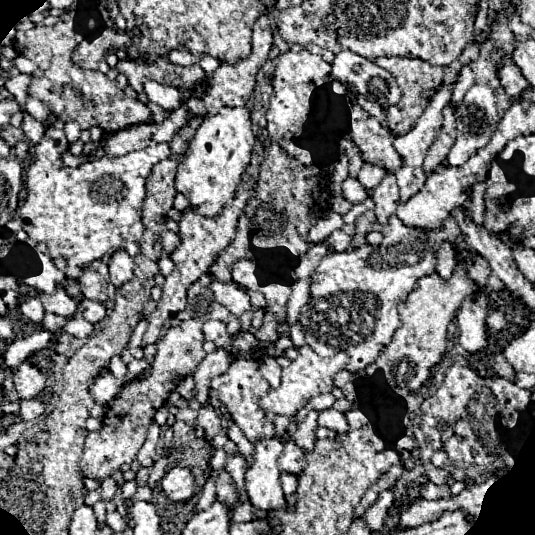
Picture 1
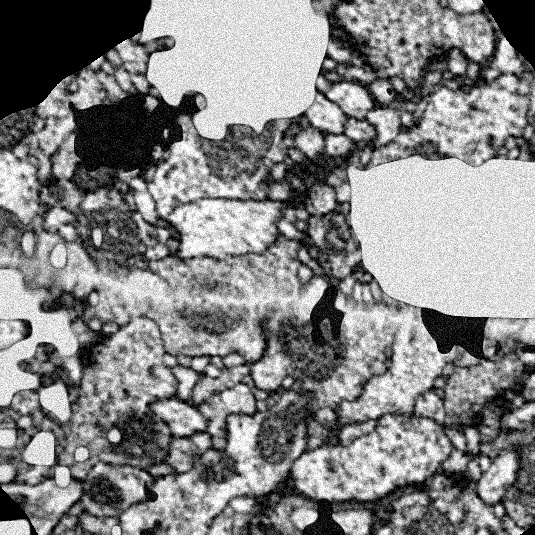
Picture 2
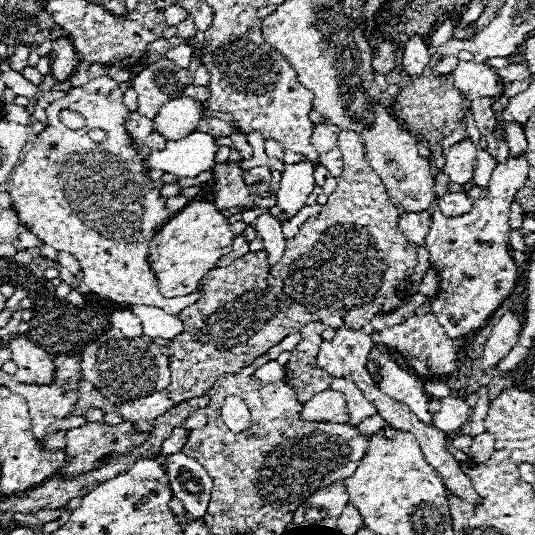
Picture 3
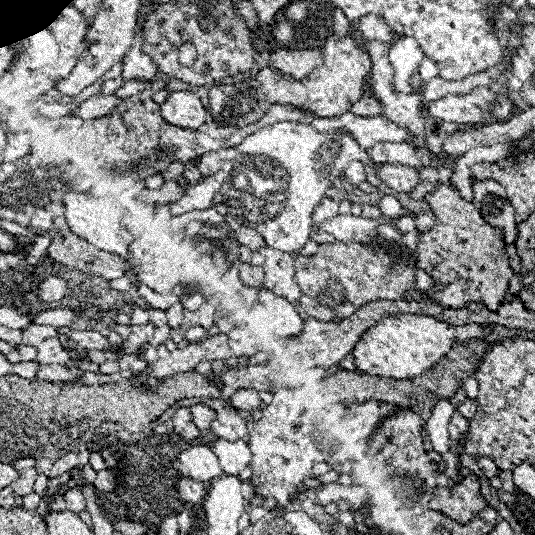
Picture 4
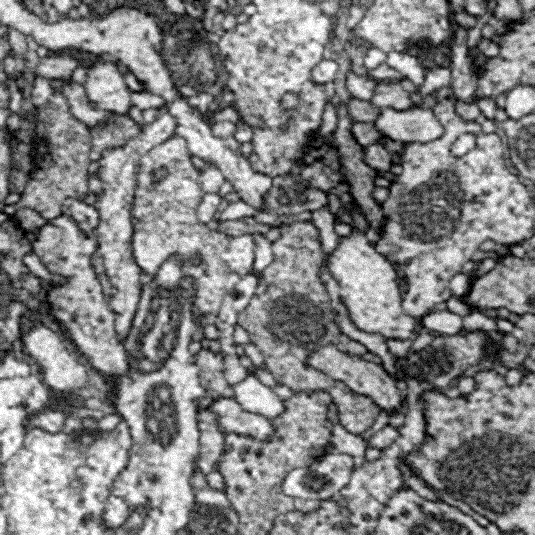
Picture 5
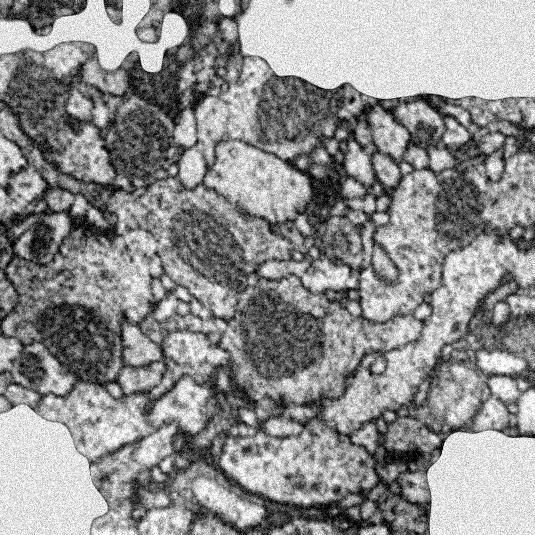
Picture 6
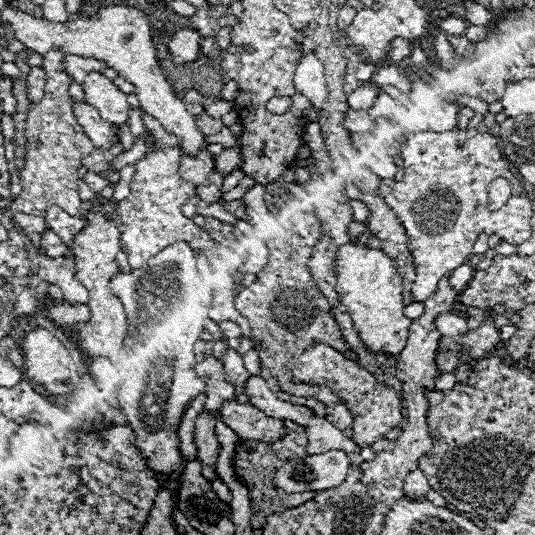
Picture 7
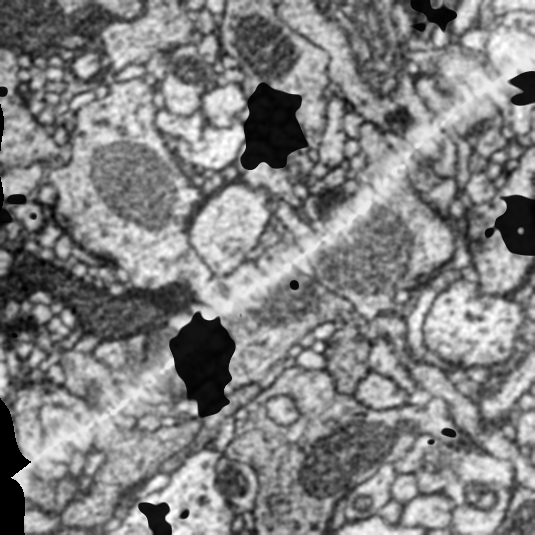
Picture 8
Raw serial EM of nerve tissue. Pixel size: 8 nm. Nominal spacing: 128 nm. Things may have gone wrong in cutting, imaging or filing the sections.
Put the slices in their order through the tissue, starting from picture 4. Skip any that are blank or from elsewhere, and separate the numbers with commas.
4, 1, 7, 5, 2, 6, 3, 8

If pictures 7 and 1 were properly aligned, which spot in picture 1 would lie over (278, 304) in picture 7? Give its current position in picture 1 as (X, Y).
(286, 227)

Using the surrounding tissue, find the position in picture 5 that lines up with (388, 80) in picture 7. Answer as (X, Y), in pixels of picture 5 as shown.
(398, 75)

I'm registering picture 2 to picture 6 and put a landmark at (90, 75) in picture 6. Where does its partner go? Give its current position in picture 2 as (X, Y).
(42, 204)

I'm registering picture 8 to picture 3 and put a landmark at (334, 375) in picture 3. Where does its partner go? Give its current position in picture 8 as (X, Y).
(372, 360)

